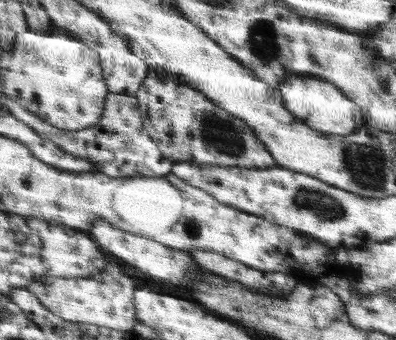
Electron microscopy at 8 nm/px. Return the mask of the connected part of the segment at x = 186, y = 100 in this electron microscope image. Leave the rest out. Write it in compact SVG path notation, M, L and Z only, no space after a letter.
M150 70L137 90L143 100L143 118L147 134L163 148L163 156L175 162L211 164L211 166L239 166L239 168L271 168L277 162L267 146L257 138L254 129L243 119L227 112L205 93L181 84L179 78L161 76L159 70Z

